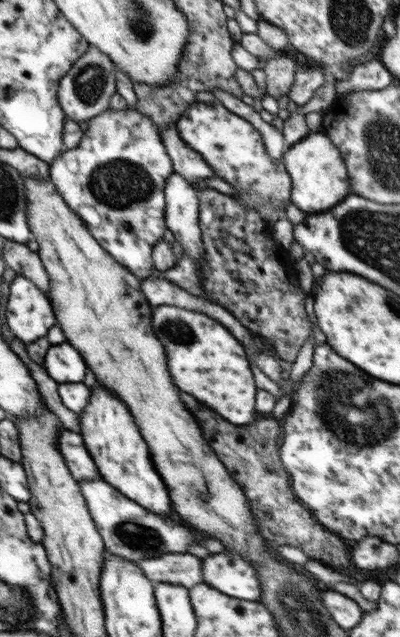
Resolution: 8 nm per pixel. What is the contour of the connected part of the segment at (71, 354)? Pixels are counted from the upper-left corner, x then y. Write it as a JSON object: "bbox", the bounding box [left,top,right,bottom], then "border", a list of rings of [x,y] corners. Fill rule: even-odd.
{"bbox":[44,342,88,383],"border":[[[67,342],[50,345],[44,368],[57,383],[83,382],[88,370],[83,356]]]}

